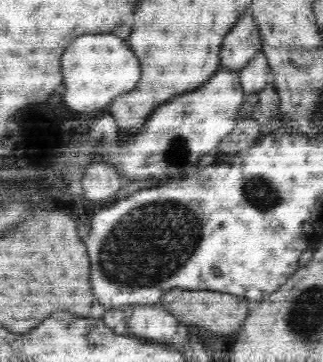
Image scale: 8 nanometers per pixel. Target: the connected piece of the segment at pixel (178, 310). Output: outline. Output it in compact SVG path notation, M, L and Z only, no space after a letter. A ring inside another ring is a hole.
M173 287L167 291L160 299L160 303L181 323L184 325L194 325L201 327L206 331L211 331L218 338L238 334L245 319L249 316L249 302L244 297L236 295L219 293L218 291L205 290L183 290L180 287Z

